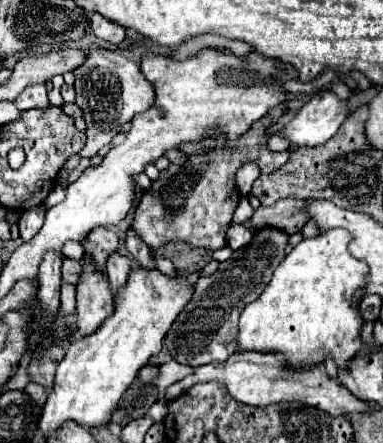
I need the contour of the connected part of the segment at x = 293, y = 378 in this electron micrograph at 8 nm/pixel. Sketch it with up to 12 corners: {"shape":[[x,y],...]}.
{"shape":[[235,352],[177,386],[221,382],[249,406],[301,402],[331,416],[367,404],[325,366],[281,368],[281,356]]}

